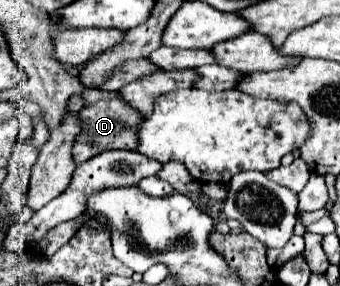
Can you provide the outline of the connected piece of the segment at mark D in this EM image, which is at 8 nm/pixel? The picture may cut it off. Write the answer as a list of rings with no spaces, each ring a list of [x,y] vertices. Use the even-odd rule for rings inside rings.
[[[80,88],[80,96],[84,100],[84,108],[80,110],[82,118],[82,132],[74,140],[72,156],[76,164],[90,160],[92,156],[104,150],[130,150],[136,144],[136,128],[142,122],[142,116],[132,110],[116,92],[100,92],[90,88]]]

